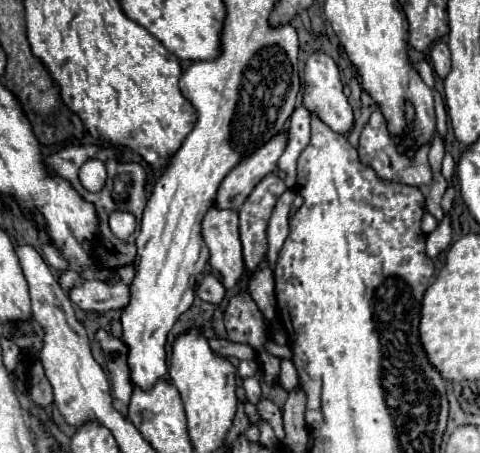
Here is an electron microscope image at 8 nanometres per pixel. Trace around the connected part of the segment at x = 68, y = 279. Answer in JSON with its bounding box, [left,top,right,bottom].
[59,269,81,293]

